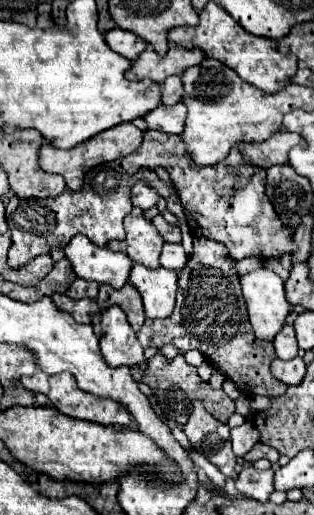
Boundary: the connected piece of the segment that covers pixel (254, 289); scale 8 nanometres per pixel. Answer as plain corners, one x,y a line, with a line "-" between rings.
259,268
241,276
241,290
255,336
261,340
273,340
289,314
283,280
273,270

